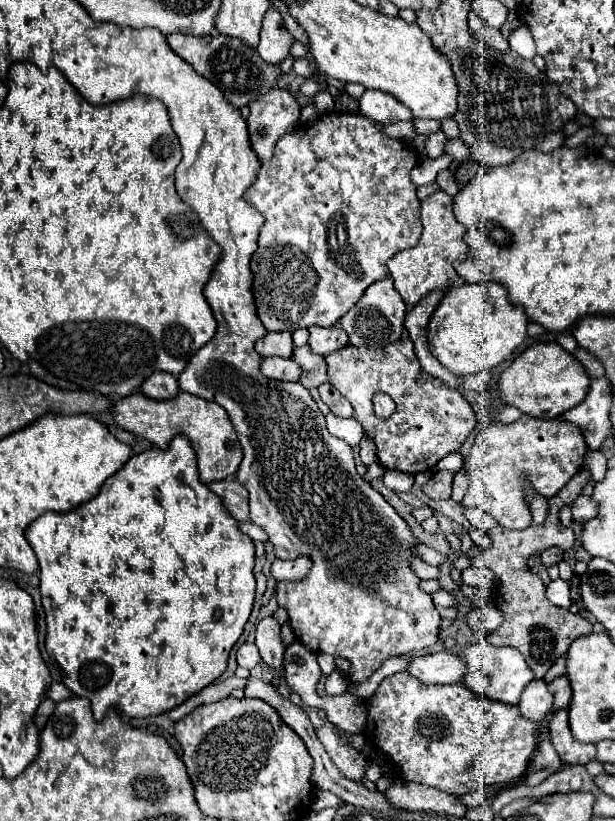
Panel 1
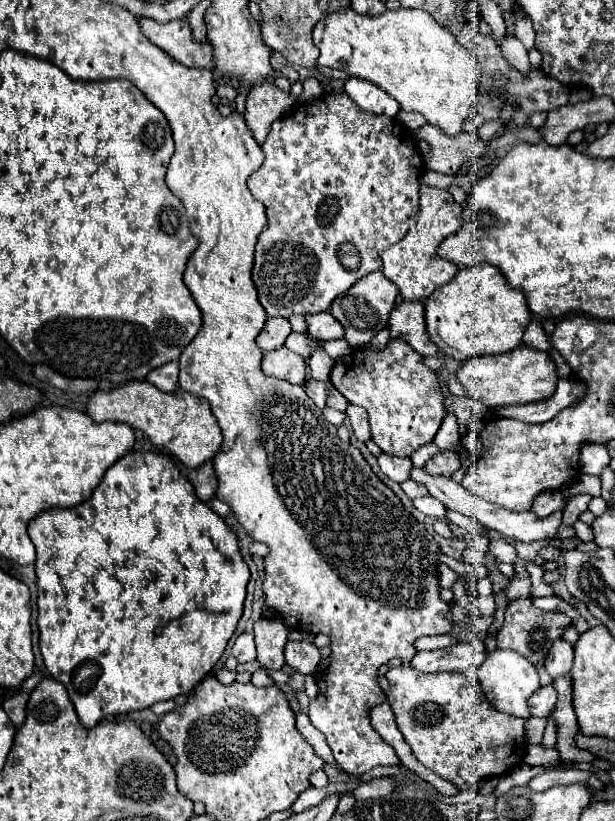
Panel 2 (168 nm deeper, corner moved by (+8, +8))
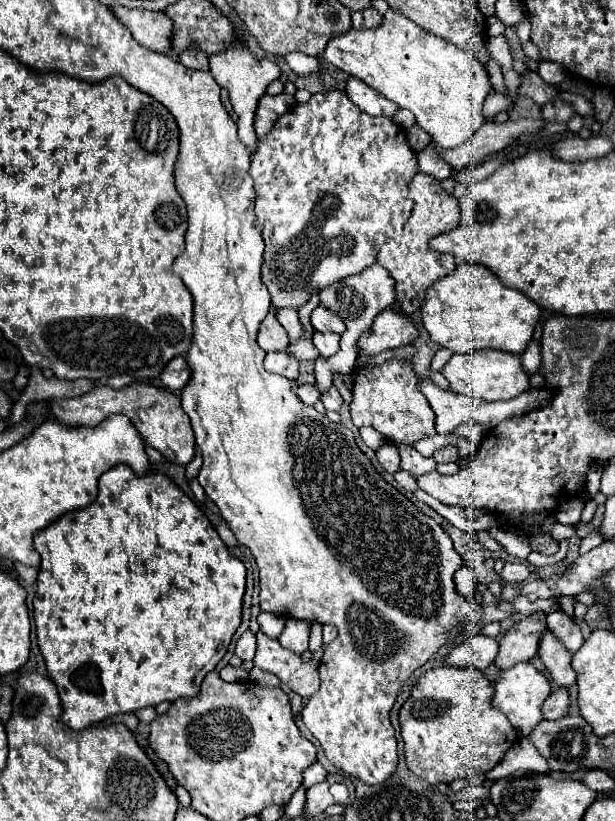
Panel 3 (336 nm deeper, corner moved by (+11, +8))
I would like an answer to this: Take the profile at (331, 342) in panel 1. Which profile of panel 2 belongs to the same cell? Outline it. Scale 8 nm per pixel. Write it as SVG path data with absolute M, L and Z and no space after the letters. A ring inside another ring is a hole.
M316 313L316 315L308 315L306 317L306 325L308 325L308 333L320 341L330 341L330 339L340 339L344 335L342 325L328 313Z

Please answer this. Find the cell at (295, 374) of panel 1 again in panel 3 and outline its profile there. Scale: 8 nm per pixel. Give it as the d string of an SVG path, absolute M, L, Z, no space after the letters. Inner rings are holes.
M287 351L267 353L265 369L269 373L277 373L287 379L295 379L299 375L299 361L295 357L291 357L291 353L287 353Z

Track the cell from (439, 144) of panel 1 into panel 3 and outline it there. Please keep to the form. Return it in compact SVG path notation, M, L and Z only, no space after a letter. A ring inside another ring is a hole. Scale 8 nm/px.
M399 109L399 111L397 111L397 115L393 117L393 121L395 121L399 127L403 127L403 129L407 129L407 127L415 125L413 113L411 113L411 111L407 111L407 109Z

